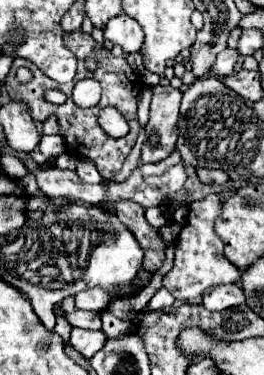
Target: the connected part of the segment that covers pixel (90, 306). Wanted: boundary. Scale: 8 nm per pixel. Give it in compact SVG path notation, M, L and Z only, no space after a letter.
M91 288L91 290L85 290L85 292L79 292L75 294L75 304L79 310L91 310L91 312L101 312L105 310L109 304L113 302L113 298L99 290L99 288Z

